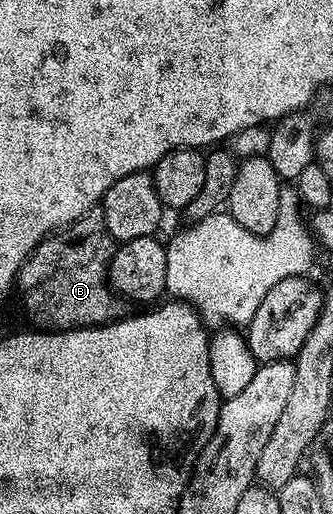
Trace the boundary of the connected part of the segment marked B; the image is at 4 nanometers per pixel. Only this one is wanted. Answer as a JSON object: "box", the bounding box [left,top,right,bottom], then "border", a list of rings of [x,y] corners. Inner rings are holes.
{"box":[18,206,122,330],"border":[[[100,206],[43,240],[28,255],[18,277],[18,292],[20,288],[24,308],[36,323],[33,325],[44,330],[94,328],[117,319],[122,300],[108,282],[108,267],[117,247]]]}

